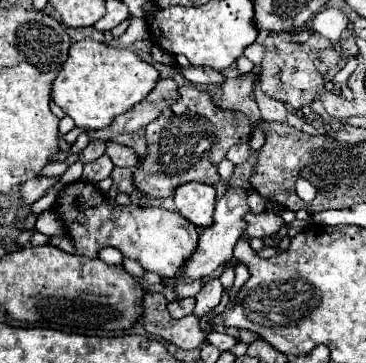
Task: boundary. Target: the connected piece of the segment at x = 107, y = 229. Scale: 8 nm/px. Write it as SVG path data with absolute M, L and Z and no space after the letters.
M88 182L68 184L52 208L62 218L74 246L80 256L96 258L102 246L114 246L124 256L138 260L144 270L154 272L162 278L174 278L184 266L184 260L192 256L198 242L198 228L188 222L178 212L168 212L164 208L140 208L140 206L118 206L114 210L108 200Z

